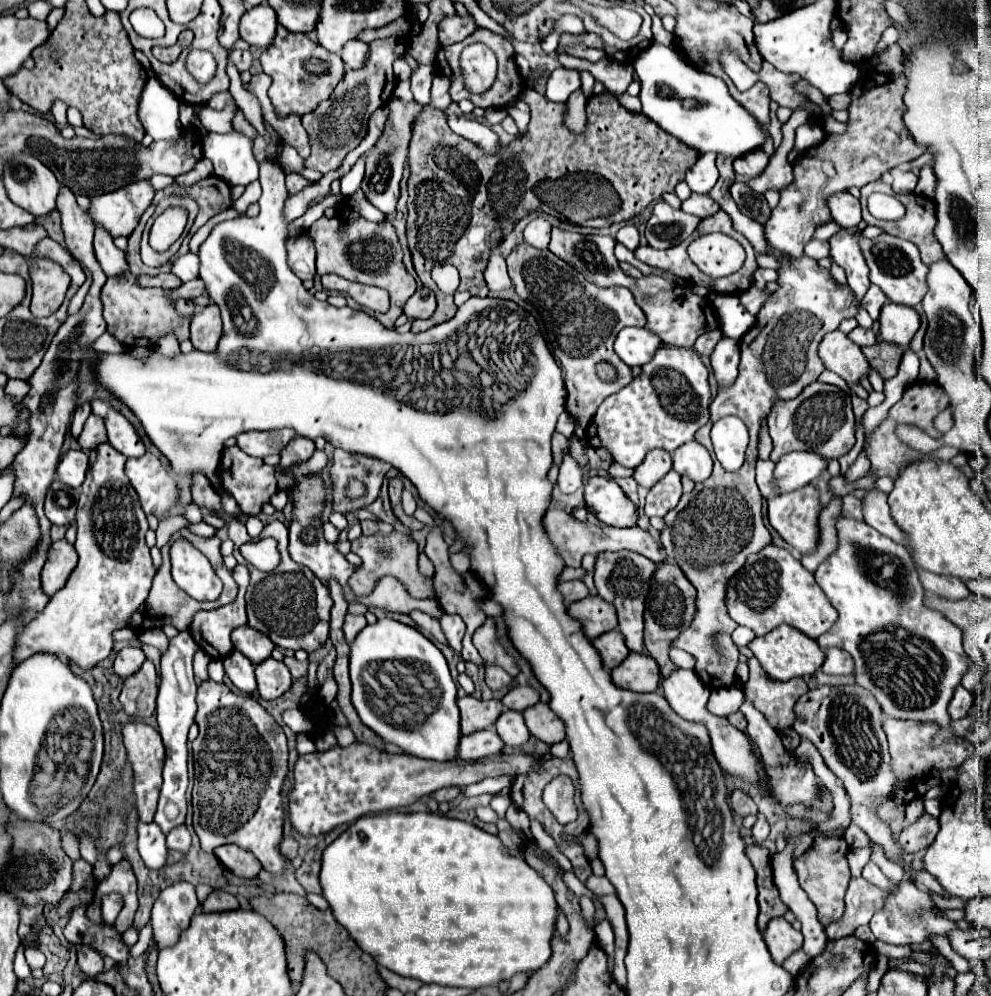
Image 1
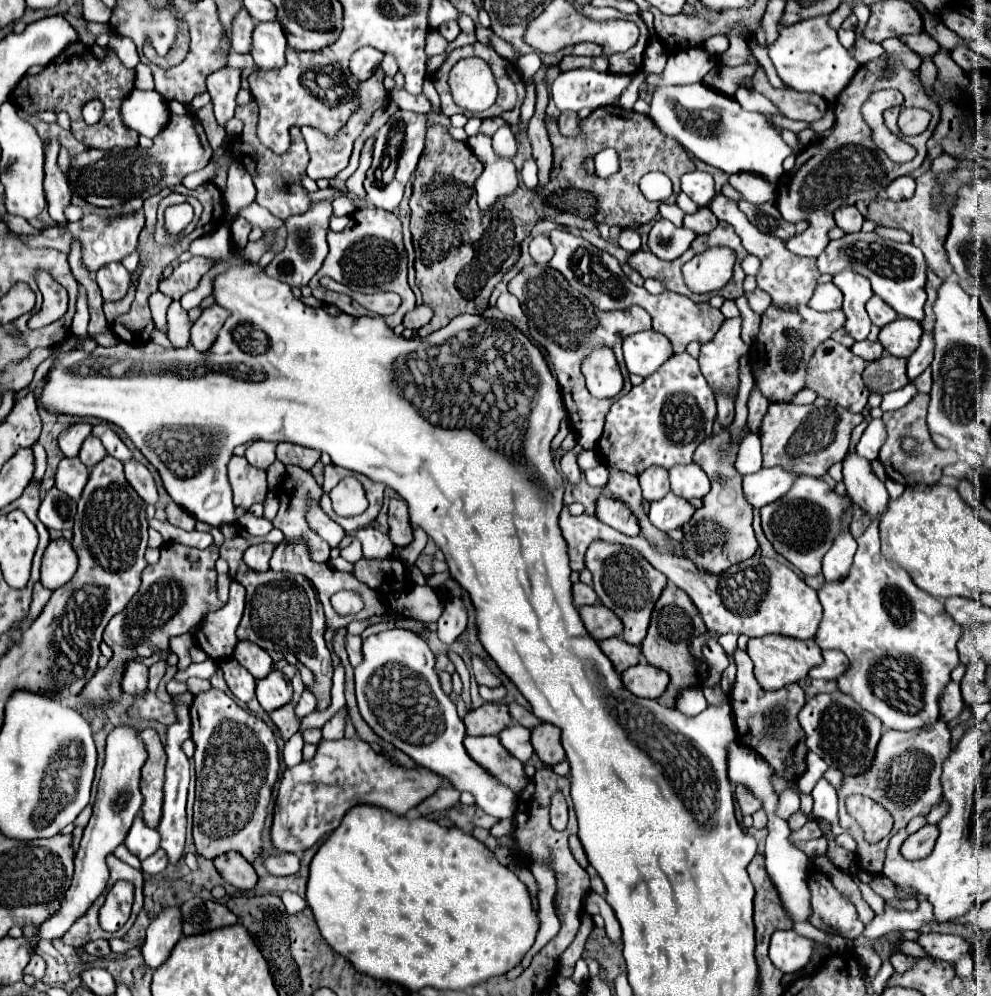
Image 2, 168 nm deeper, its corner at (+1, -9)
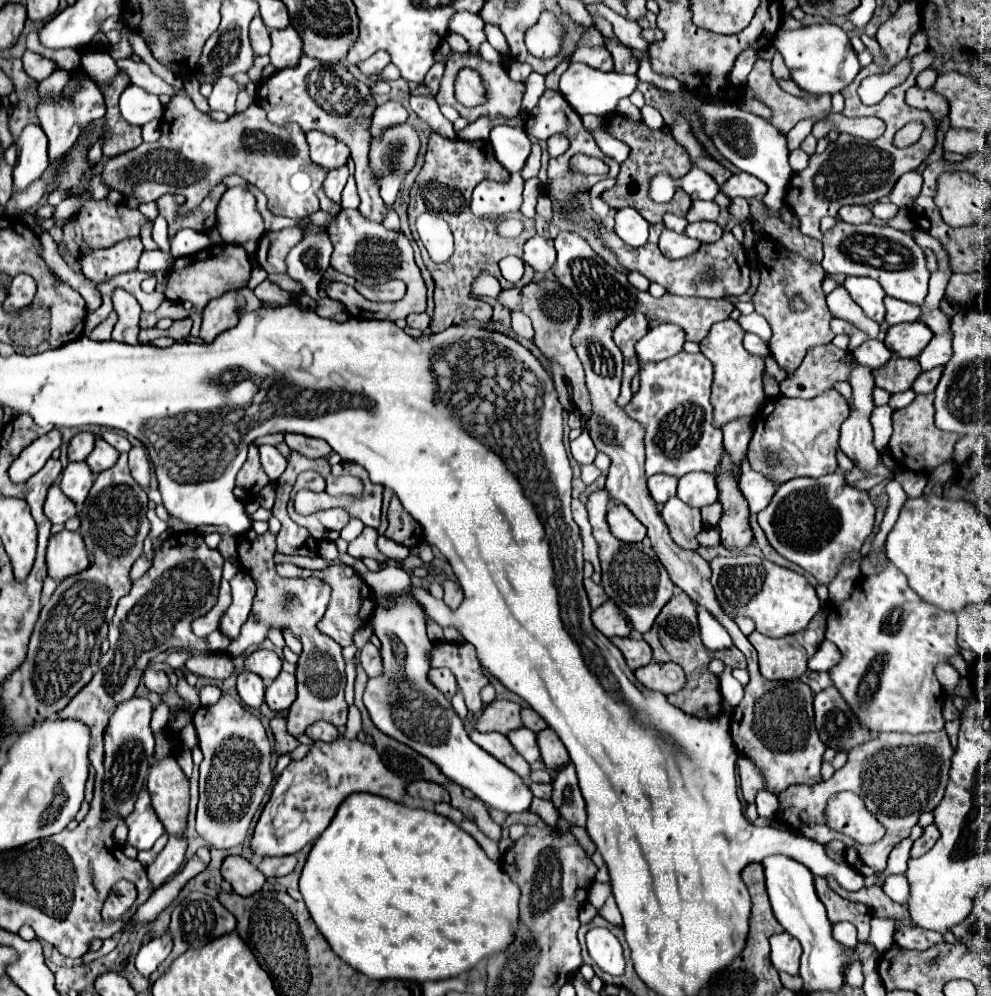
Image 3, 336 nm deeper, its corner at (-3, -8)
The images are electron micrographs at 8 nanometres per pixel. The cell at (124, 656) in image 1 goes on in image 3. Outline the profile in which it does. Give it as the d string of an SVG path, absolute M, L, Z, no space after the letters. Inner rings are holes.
M150 668L144 670L142 680L144 680L148 690L158 692L158 694L164 694L168 690L168 686L170 686L170 680L168 680L166 672L156 672L156 670L150 670Z

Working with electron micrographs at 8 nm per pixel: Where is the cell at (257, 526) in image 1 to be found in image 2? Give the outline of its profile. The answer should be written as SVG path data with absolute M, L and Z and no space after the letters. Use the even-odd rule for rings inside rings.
M250 511L246 513L246 515L242 515L240 519L238 519L238 523L250 533L250 535L266 535L266 533L270 533L272 531L272 521L268 521L266 517L254 517Z

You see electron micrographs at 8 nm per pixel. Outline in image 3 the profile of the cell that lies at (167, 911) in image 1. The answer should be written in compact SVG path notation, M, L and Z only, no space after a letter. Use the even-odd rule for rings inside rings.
M168 932L152 938L148 944L140 946L136 956L136 970L148 978L158 968L158 964L166 960L170 950L172 950L172 938Z

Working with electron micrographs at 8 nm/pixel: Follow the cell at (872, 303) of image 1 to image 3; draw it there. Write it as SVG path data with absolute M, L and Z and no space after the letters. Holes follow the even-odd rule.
M886 296L884 304L886 304L886 322L890 326L892 324L900 324L900 322L914 322L920 316L920 308L912 306L910 302Z

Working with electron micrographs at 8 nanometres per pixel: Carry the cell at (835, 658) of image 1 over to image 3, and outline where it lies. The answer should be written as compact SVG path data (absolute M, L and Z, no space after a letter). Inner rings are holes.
M824 640L818 648L818 652L808 660L808 668L816 670L816 672L828 672L832 666L836 666L836 662L840 662L840 650L834 642Z

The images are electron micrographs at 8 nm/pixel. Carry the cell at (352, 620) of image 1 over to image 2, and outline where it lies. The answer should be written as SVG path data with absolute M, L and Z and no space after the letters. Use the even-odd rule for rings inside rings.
M346 635L346 651L348 651L348 657L350 657L350 663L352 667L356 667L360 661L362 661L362 637L360 635Z

